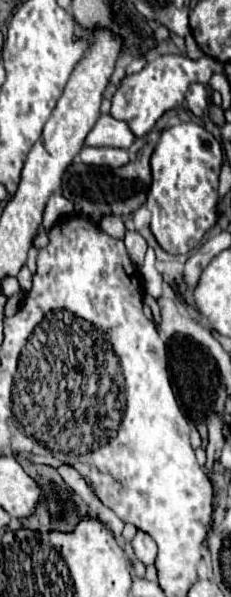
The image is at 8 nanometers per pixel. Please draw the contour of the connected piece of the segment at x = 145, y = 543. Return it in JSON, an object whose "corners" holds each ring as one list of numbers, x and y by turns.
{"corners":[[138,531,136,537,132,539,132,547,134,547,136,557,138,557,144,565,154,565,158,553,156,553,156,543,154,543,154,539,152,539,148,533]]}

